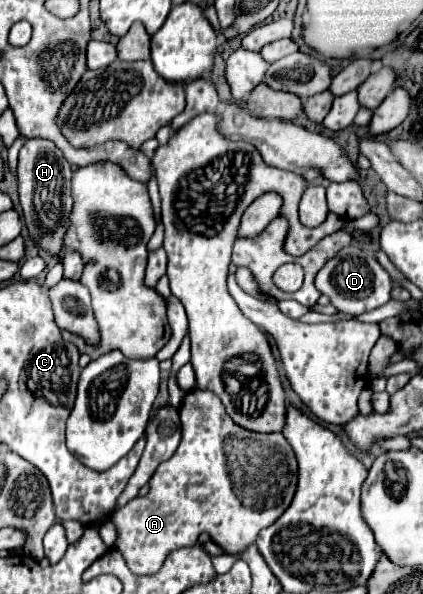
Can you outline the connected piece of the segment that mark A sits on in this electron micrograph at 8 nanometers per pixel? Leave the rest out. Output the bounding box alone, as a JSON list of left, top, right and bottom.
[111,390,297,576]

